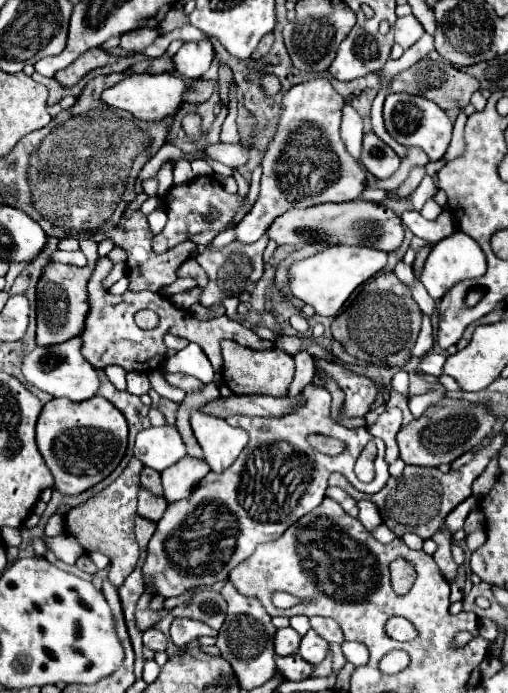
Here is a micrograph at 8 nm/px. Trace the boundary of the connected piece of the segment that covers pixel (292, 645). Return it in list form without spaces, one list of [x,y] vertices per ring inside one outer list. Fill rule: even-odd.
[[[291,627],[277,629],[275,653],[277,655],[293,655],[299,649],[299,641],[301,641],[301,635],[295,629],[291,629]]]

